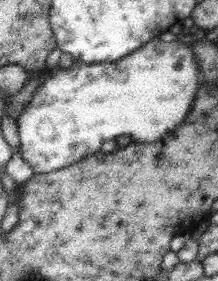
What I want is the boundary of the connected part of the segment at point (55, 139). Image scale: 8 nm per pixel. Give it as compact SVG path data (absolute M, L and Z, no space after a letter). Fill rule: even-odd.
M153 38L150 42L147 42L146 45L142 45L139 49L136 49L134 53L116 62L102 64L94 62L92 64L87 64L76 60L67 69L61 69L61 71L53 73L50 77L46 77L42 85L40 85L38 93L30 100L30 105L24 109L22 115L16 120L19 139L18 152L22 154L22 158L26 160L26 163L34 170L34 173L48 174L59 169L67 168L68 166L72 166L75 163L93 156L96 152L100 152L104 142L116 140L120 136L130 136L132 143L156 142L156 140L164 138L166 134L174 132L174 130L184 122L184 118L187 119L188 114L191 113L191 109L194 108L196 94L198 94L200 89L200 80L202 80L202 78L200 78L199 64L196 55L193 53L191 44L178 41L164 42L160 41L159 38Z

